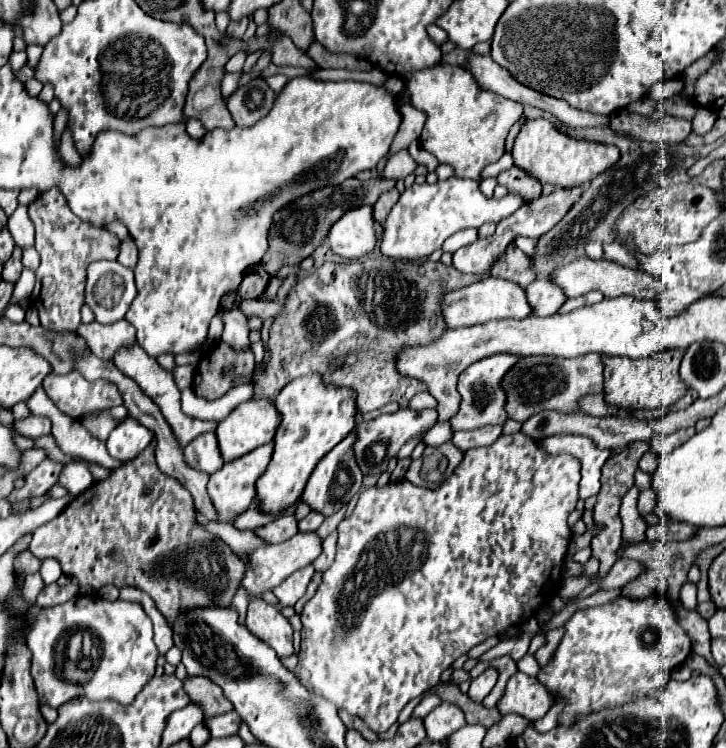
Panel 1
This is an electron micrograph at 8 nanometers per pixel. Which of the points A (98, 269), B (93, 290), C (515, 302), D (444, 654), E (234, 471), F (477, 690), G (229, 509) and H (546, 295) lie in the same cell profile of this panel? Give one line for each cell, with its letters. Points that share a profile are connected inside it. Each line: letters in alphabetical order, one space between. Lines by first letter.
A B
C
D
E G
F
H

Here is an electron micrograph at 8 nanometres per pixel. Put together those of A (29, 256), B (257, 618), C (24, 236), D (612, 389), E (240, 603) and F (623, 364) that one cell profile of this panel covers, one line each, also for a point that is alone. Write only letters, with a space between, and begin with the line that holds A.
A
B
C
D F
E

